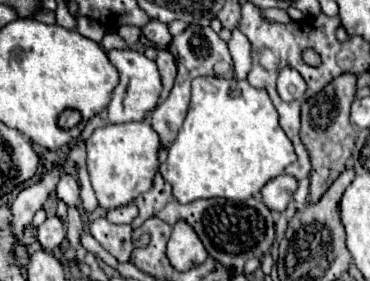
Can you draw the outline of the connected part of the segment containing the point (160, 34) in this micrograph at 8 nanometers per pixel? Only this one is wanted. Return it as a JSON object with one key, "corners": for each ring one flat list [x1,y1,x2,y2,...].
{"corners":[[150,20,144,28,144,36,156,46,156,48,166,48,172,40,172,34,168,32,168,26,162,24,160,20]]}

